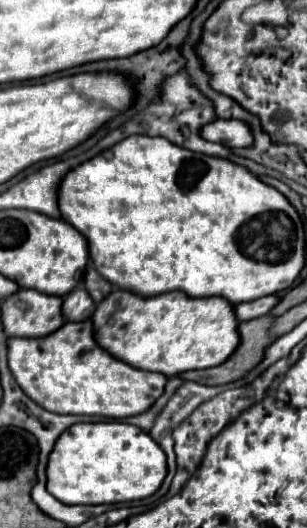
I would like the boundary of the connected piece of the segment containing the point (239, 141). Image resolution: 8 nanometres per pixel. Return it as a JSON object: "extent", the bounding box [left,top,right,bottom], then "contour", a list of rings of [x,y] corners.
{"extent":[202,120,254,148],"contour":[[[212,120],[210,124],[202,126],[202,138],[210,142],[224,144],[228,148],[242,148],[254,142],[250,138],[250,130],[246,130],[244,122],[234,120]]]}

